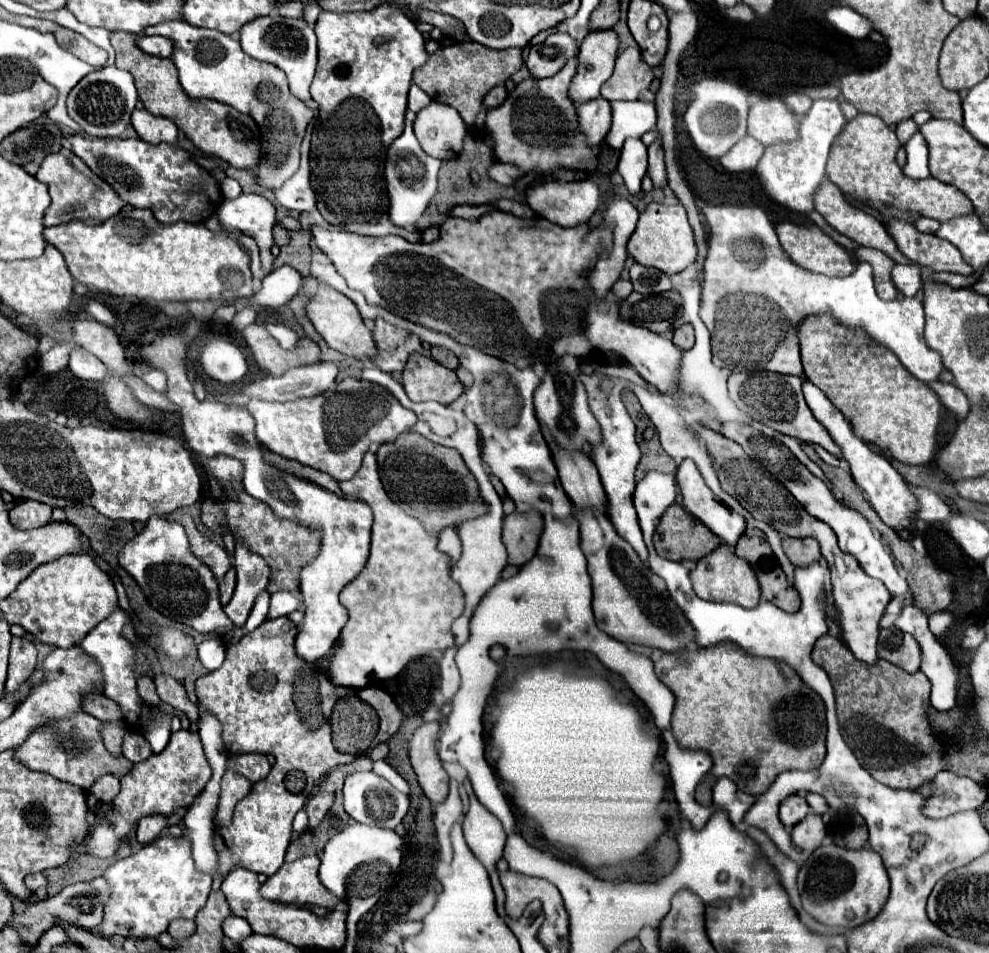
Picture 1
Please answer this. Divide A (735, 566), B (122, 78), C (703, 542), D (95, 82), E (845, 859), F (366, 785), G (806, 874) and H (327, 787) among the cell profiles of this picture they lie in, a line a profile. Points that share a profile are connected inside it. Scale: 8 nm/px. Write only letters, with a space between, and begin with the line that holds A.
A
B D
C
E G
F
H

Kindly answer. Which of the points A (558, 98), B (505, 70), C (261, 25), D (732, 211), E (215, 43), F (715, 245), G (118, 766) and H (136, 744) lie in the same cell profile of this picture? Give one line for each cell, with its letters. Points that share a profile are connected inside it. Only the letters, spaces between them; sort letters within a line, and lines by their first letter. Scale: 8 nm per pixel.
A
B
C
D F
E
G
H

